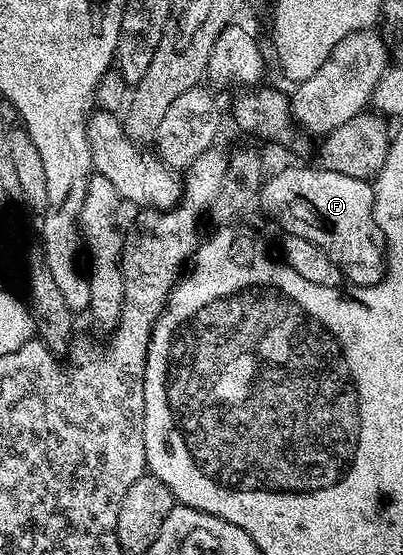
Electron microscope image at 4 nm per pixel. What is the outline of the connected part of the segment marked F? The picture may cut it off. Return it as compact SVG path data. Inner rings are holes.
M314 167L315 169L283 169L280 173L275 173L271 178L268 176L266 180L262 182L261 188L257 193L257 200L259 199L259 205L284 229L284 234L300 237L304 241L316 244L317 247L324 251L325 255L329 257L340 268L344 278L348 282L352 281L352 286L362 287L365 285L375 285L381 278L385 276L385 270L387 268L387 259L385 256L385 242L383 239L383 232L377 227L375 222L375 216L373 215L373 203L375 202L375 190L370 180L362 181L357 179L353 175L341 175L337 171L329 171L322 167Z

